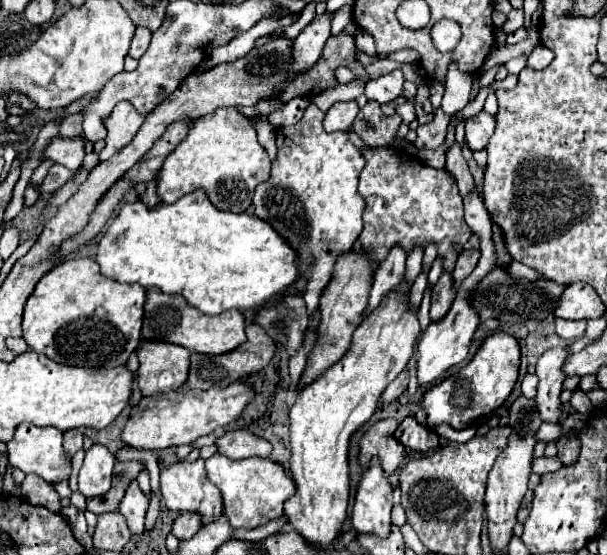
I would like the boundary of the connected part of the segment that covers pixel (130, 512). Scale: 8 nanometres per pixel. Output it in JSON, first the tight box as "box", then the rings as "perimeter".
{"box":[120,482,148,536],"perimeter":[[[132,482],[126,490],[126,496],[122,500],[120,512],[124,514],[128,528],[132,534],[140,536],[144,532],[144,516],[148,510],[148,498],[142,494],[142,490],[138,488],[138,482]]]}

